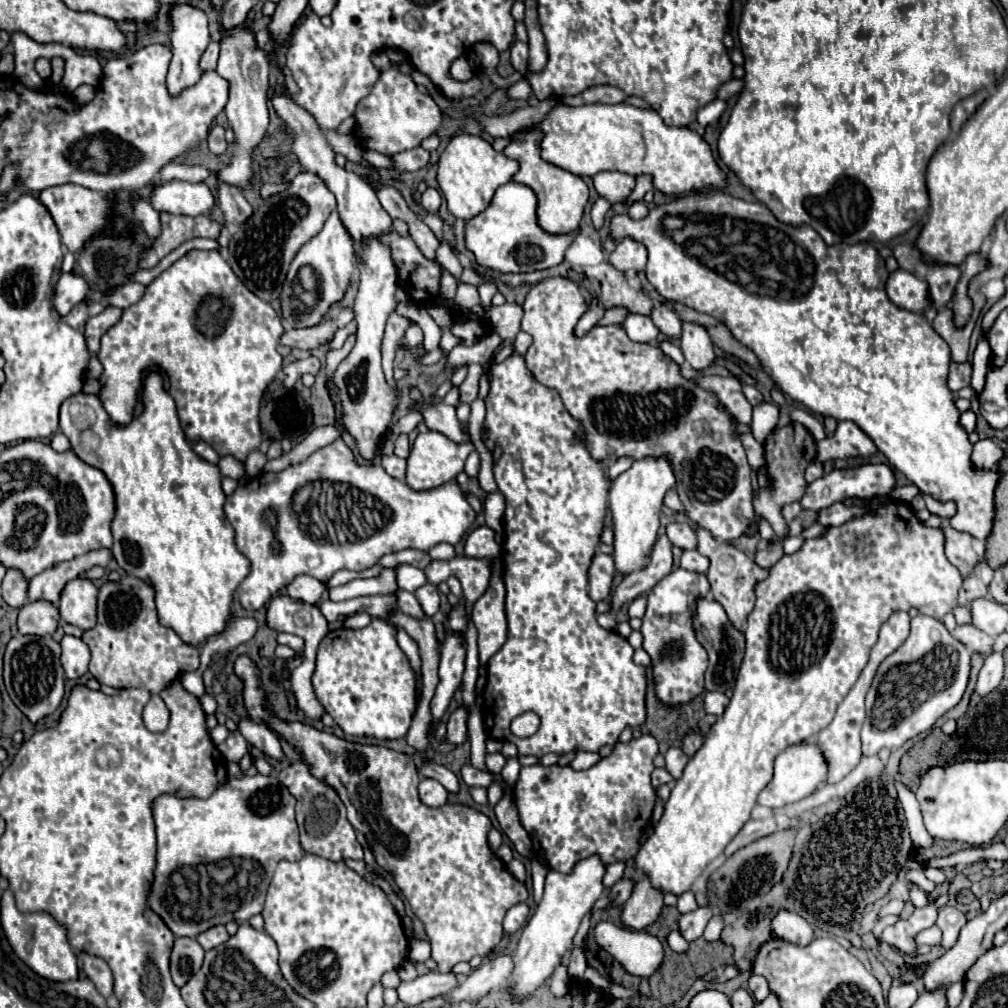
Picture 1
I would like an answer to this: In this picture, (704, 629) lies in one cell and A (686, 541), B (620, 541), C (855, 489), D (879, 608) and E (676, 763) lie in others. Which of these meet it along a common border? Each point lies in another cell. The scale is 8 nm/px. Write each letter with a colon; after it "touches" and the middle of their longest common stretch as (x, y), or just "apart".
A: apart
B: apart
C: apart
D: touches (741, 659)
E: apart

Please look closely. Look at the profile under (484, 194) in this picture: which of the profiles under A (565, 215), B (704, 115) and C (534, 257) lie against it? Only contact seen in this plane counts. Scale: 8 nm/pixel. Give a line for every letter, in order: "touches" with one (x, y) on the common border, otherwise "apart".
A: touches (515, 160)
B: apart
C: touches (491, 201)

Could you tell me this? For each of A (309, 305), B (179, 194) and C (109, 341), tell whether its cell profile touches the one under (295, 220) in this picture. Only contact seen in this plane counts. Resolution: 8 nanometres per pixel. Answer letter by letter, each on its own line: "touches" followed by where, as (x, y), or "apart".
A: touches (299, 249)
B: apart
C: touches (245, 285)

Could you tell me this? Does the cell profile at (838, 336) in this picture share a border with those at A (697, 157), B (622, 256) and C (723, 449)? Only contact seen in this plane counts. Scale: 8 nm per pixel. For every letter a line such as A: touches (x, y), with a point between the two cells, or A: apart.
A: touches (699, 191)
B: touches (640, 243)
C: apart

